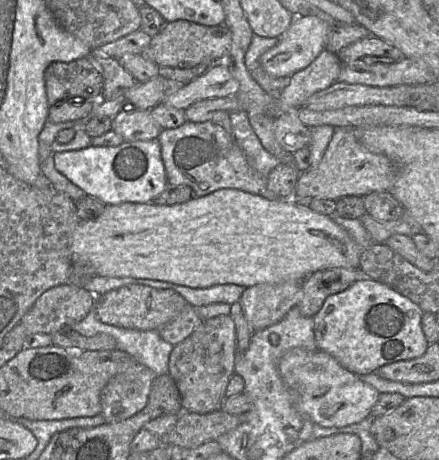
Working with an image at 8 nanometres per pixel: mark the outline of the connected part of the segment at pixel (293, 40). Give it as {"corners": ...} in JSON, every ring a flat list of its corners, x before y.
{"corners":[[316,16,295,17,287,31,278,39,277,45,261,56,261,67,274,78,289,79,309,66,325,50,330,26,330,23]]}

